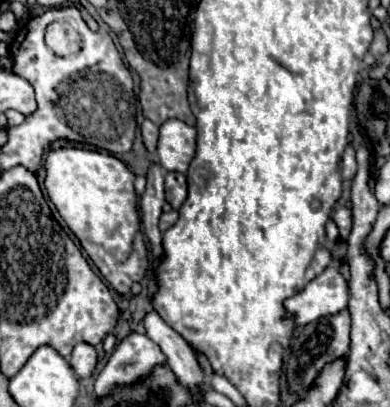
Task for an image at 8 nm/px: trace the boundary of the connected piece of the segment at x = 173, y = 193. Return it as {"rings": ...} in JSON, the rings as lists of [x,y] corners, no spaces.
{"rings":[[[181,173],[165,175],[165,199],[173,209],[179,209],[187,199],[187,179]]]}

